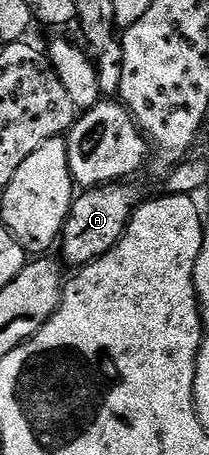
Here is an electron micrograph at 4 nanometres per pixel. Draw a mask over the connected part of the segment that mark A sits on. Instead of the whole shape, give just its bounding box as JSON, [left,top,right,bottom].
[59,182,143,268]

